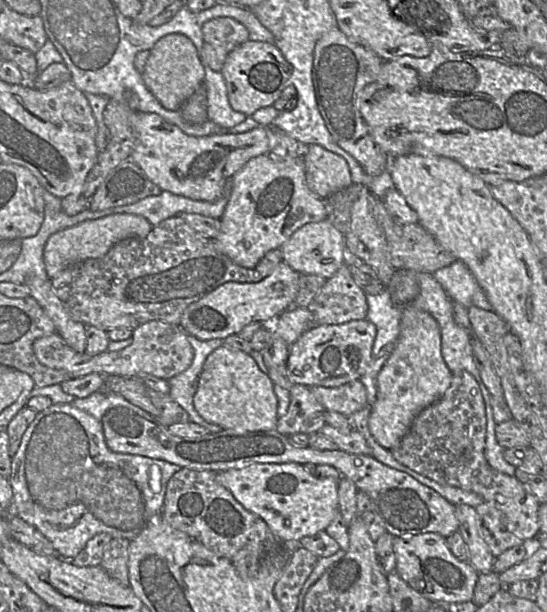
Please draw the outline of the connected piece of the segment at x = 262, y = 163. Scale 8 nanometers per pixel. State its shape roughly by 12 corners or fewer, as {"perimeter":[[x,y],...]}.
{"perimeter":[[302,156],[232,177],[214,242],[254,268],[325,218]]}

